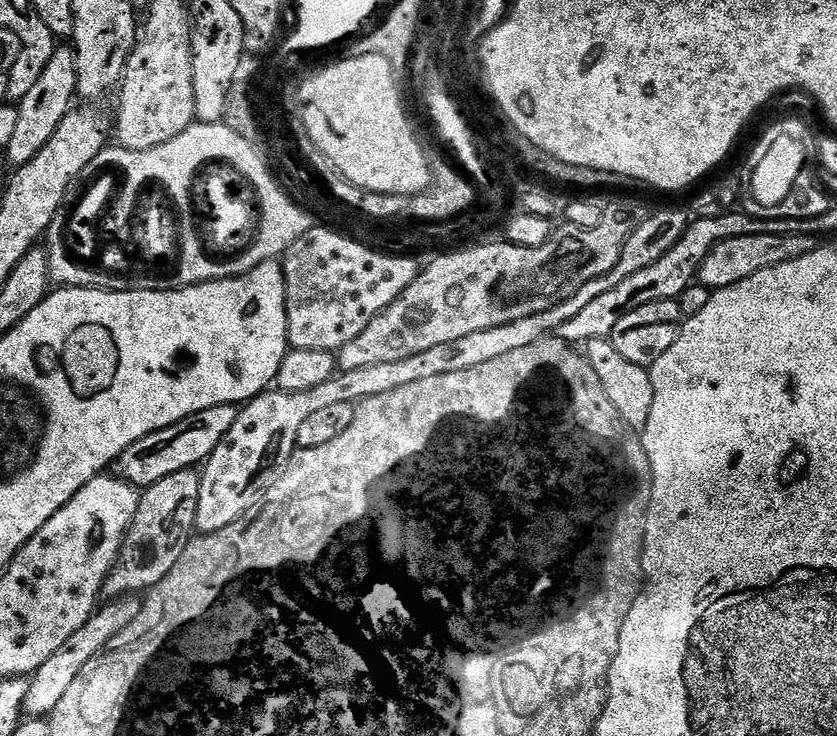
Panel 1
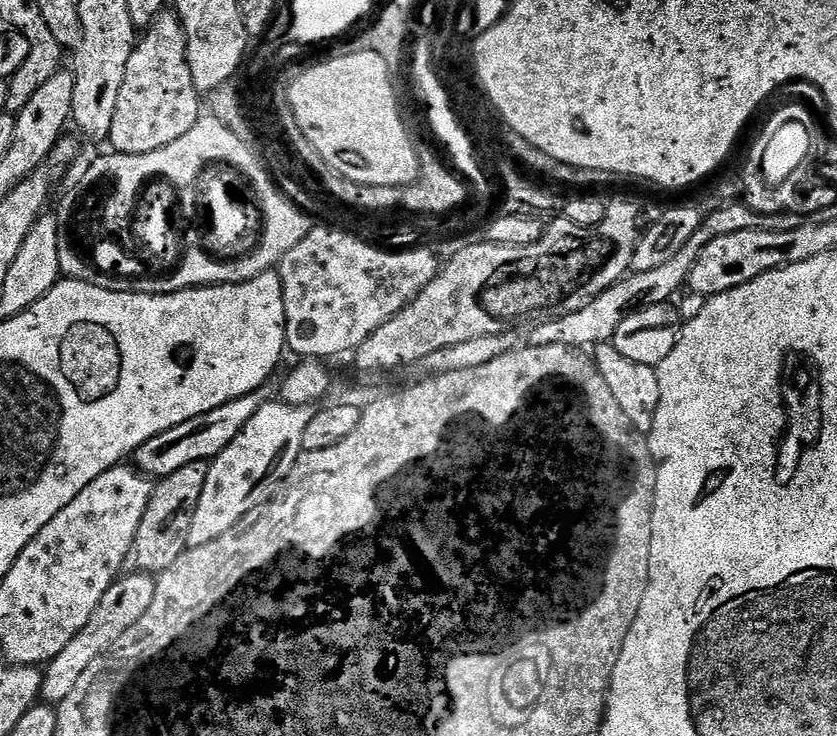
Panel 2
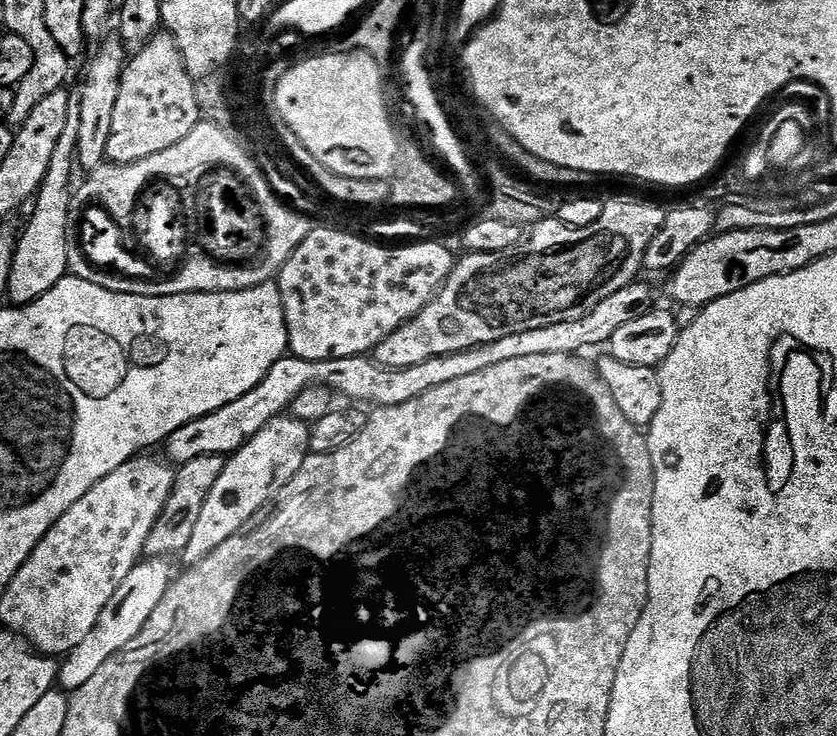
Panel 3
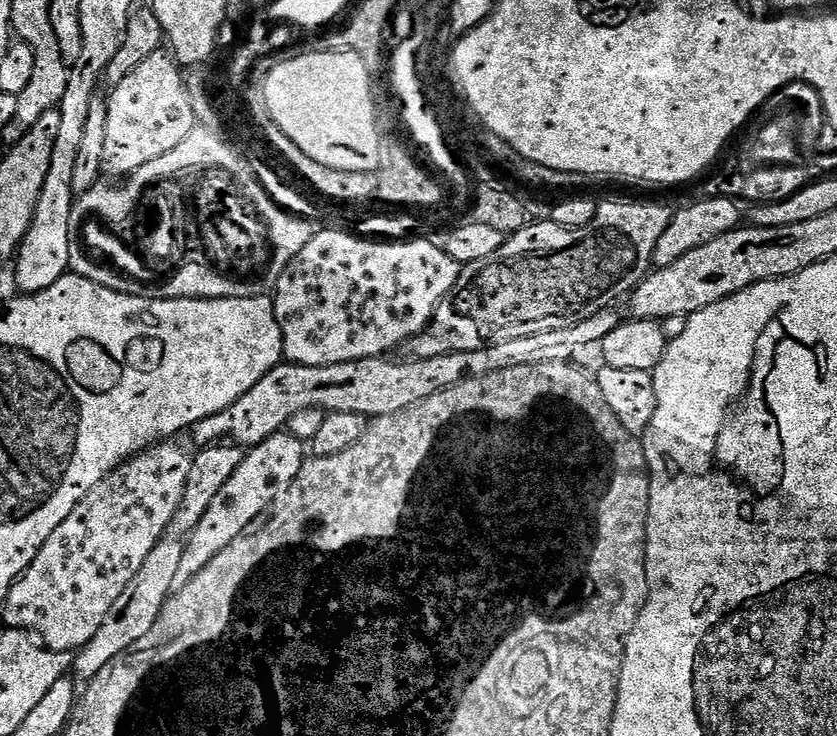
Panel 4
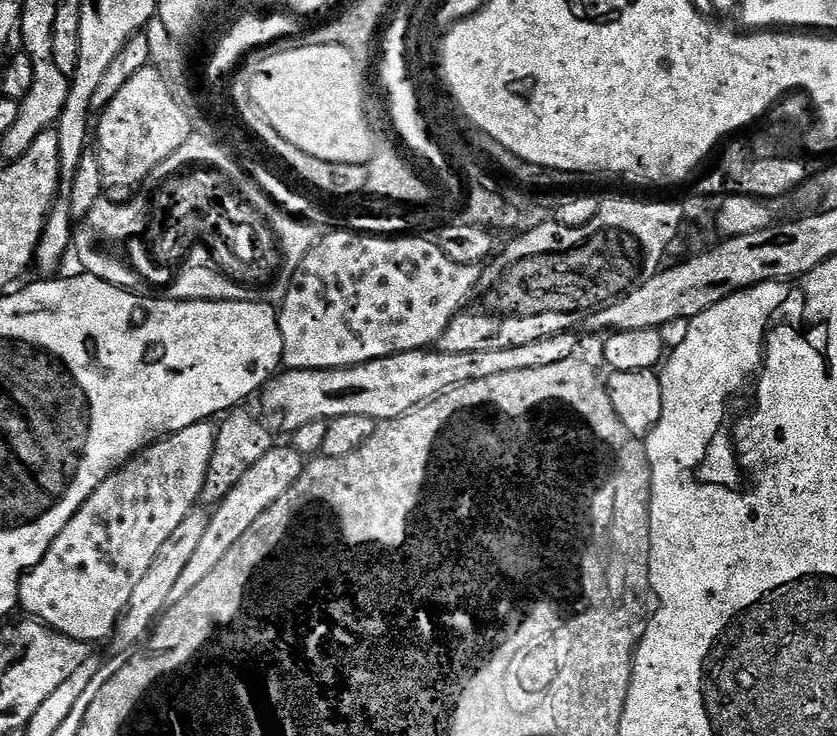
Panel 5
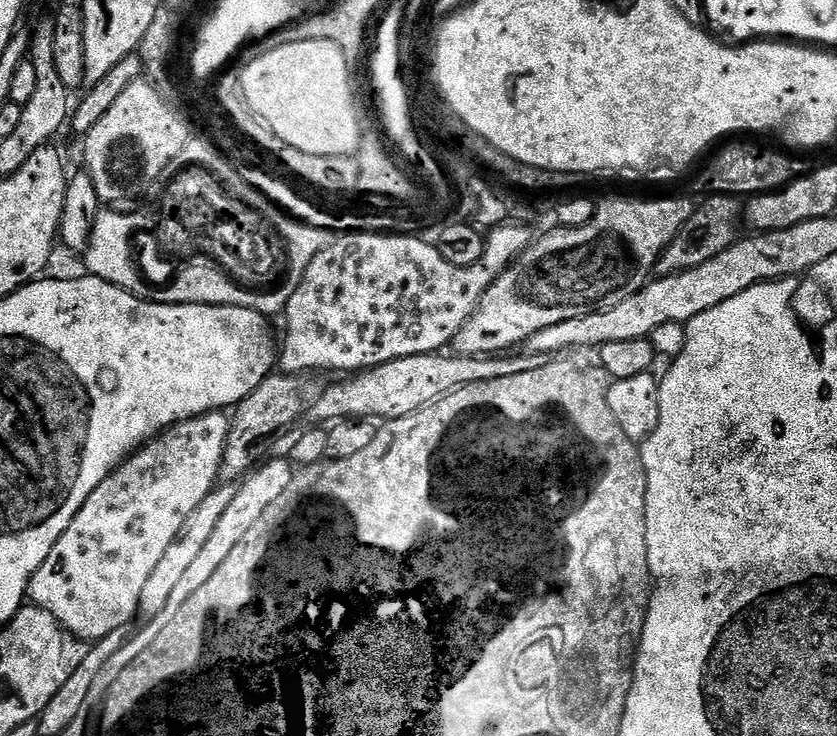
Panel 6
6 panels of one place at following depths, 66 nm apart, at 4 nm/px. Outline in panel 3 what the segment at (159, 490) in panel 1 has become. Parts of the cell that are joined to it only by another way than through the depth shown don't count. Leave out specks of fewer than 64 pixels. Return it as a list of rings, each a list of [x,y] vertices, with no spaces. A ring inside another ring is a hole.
[[[203,455],[191,459],[177,469],[174,486],[158,522],[154,522],[154,530],[144,547],[145,553],[152,558],[172,558],[172,555],[183,553],[186,542],[190,542],[194,534],[194,525],[202,514],[203,503],[213,489],[222,470],[225,469],[226,458],[216,455]]]

